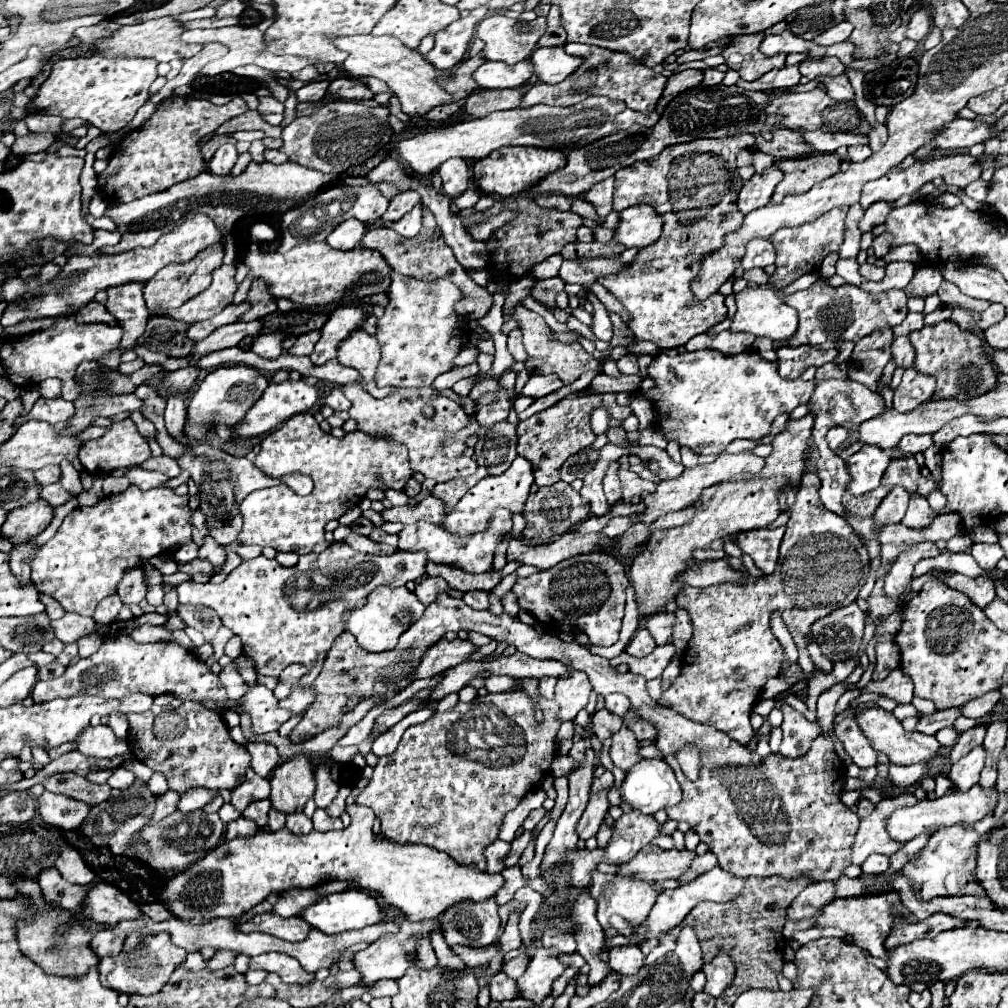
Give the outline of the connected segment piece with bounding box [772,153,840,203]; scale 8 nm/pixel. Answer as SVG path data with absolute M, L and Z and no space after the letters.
M812 153L810 157L776 161L776 167L784 173L784 179L778 183L772 201L780 203L784 197L806 193L812 185L838 173L840 157L836 153Z

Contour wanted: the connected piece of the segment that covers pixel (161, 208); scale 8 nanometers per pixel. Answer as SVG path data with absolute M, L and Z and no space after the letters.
M292 161L282 165L250 163L248 169L238 177L234 175L218 177L218 175L212 175L210 171L204 171L198 177L176 183L166 191L152 193L148 197L110 207L106 215L120 227L122 241L116 247L104 247L104 251L122 253L136 247L150 247L158 241L160 235L172 231L174 225L184 223L196 213L210 215L218 223L218 227L224 229L224 233L228 233L234 227L234 223L242 217L264 215L264 213L284 213L292 207L302 205L308 197L316 195L326 185L342 185L342 181L338 175L318 173L314 169L294 165Z

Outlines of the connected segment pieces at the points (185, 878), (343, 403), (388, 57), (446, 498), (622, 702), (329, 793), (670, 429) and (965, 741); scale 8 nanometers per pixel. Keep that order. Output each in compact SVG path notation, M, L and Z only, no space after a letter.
M364 805L348 807L352 823L342 831L310 831L308 835L290 835L288 829L268 833L260 831L250 839L224 841L218 849L206 853L202 861L174 875L160 899L168 901L176 917L208 921L214 917L240 917L272 893L286 893L294 887L314 889L324 879L346 881L368 893L378 893L382 901L398 907L406 919L436 919L456 901L484 901L502 887L502 875L490 875L472 867L456 865L452 857L426 845L394 843L378 839L372 833L374 813Z
M342 387L332 389L332 393L326 397L326 405L330 405L334 411L348 411L350 409L350 401L342 393Z
M354 35L354 37L334 37L332 43L340 49L346 51L346 63L344 63L344 71L348 75L352 75L354 79L368 79L368 77L376 77L380 81L384 81L400 99L402 103L402 111L406 115L412 117L420 117L426 111L430 111L436 105L442 105L444 101L450 99L450 93L446 93L444 89L440 89L434 83L434 77L442 75L442 71L434 69L422 53L412 51L408 47L404 47L396 37L390 35L382 35L382 37L372 37L372 35Z
M480 467L474 475L466 477L466 479L458 479L458 481L446 481L446 483L436 483L436 487L432 489L432 495L442 499L444 505L446 505L446 513L462 499L462 495L474 487L478 483L478 479L482 477L488 477L488 471L484 467Z
M608 695L606 699L604 699L604 705L606 705L606 709L610 711L610 713L614 713L614 715L618 715L618 717L622 717L628 709L630 709L630 699L626 697L626 695Z
M318 767L316 773L314 773L314 779L316 779L314 801L320 809L326 809L338 793L338 783L330 779L330 769L328 767Z
M704 349L704 351L684 351L676 357L670 357L668 353L660 353L652 359L648 367L648 375L656 381L658 391L654 389L652 401L658 409L658 427L664 433L666 441L674 441L680 447L692 449L696 455L720 455L726 451L726 447L734 439L762 439L770 433L770 425L774 417L780 413L790 413L798 405L804 405L812 391L814 391L814 373L816 367L806 369L798 379L790 381L780 377L778 365L764 361L754 349L728 355Z
M976 725L974 729L964 731L964 733L958 737L956 745L950 749L950 755L948 755L948 757L950 757L950 761L952 761L952 763L956 763L960 757L964 757L966 753L970 753L974 747L982 745L984 733L986 733L986 727L984 727L984 725Z

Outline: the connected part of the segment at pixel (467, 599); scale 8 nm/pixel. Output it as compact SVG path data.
M468 591L464 593L464 603L470 605L472 609L490 609L490 601L488 601L488 593L486 591Z

